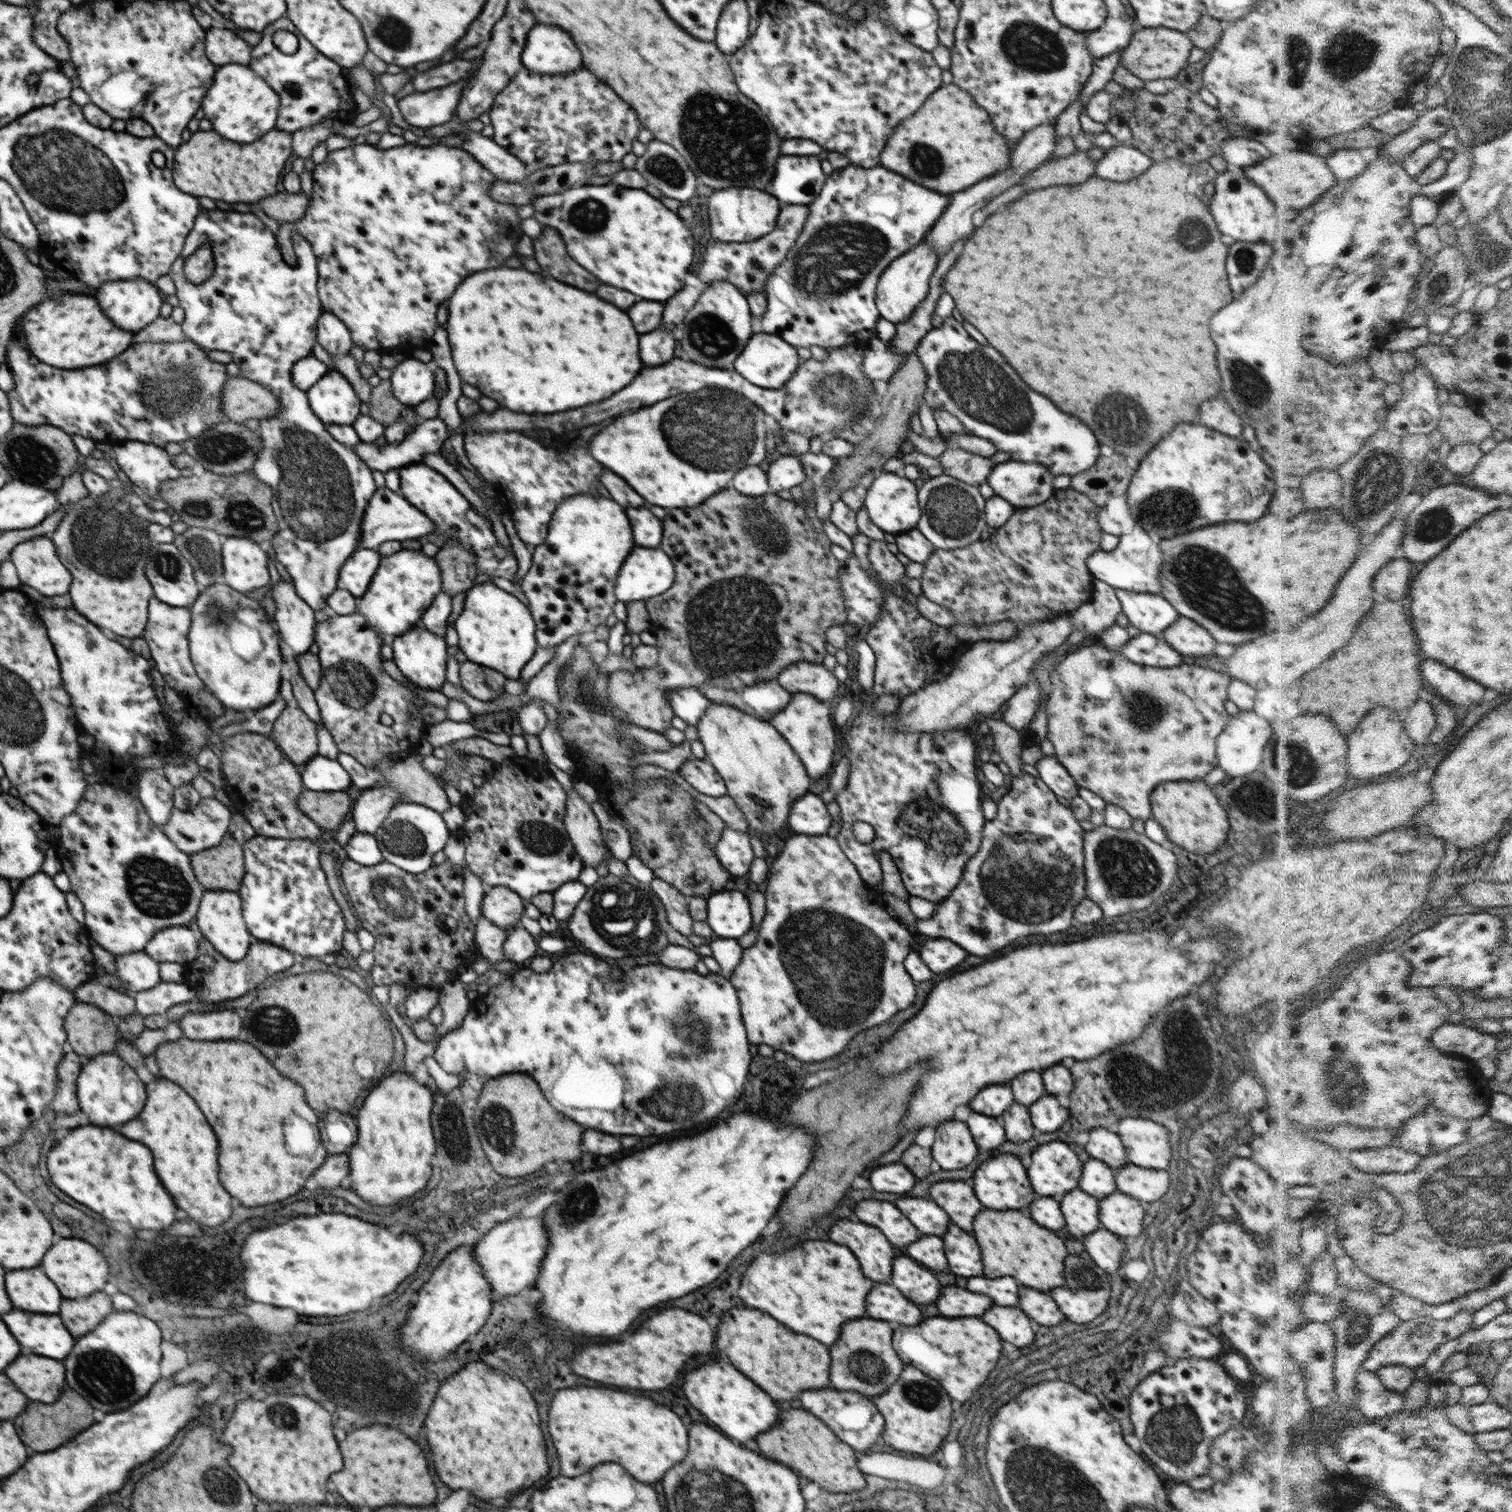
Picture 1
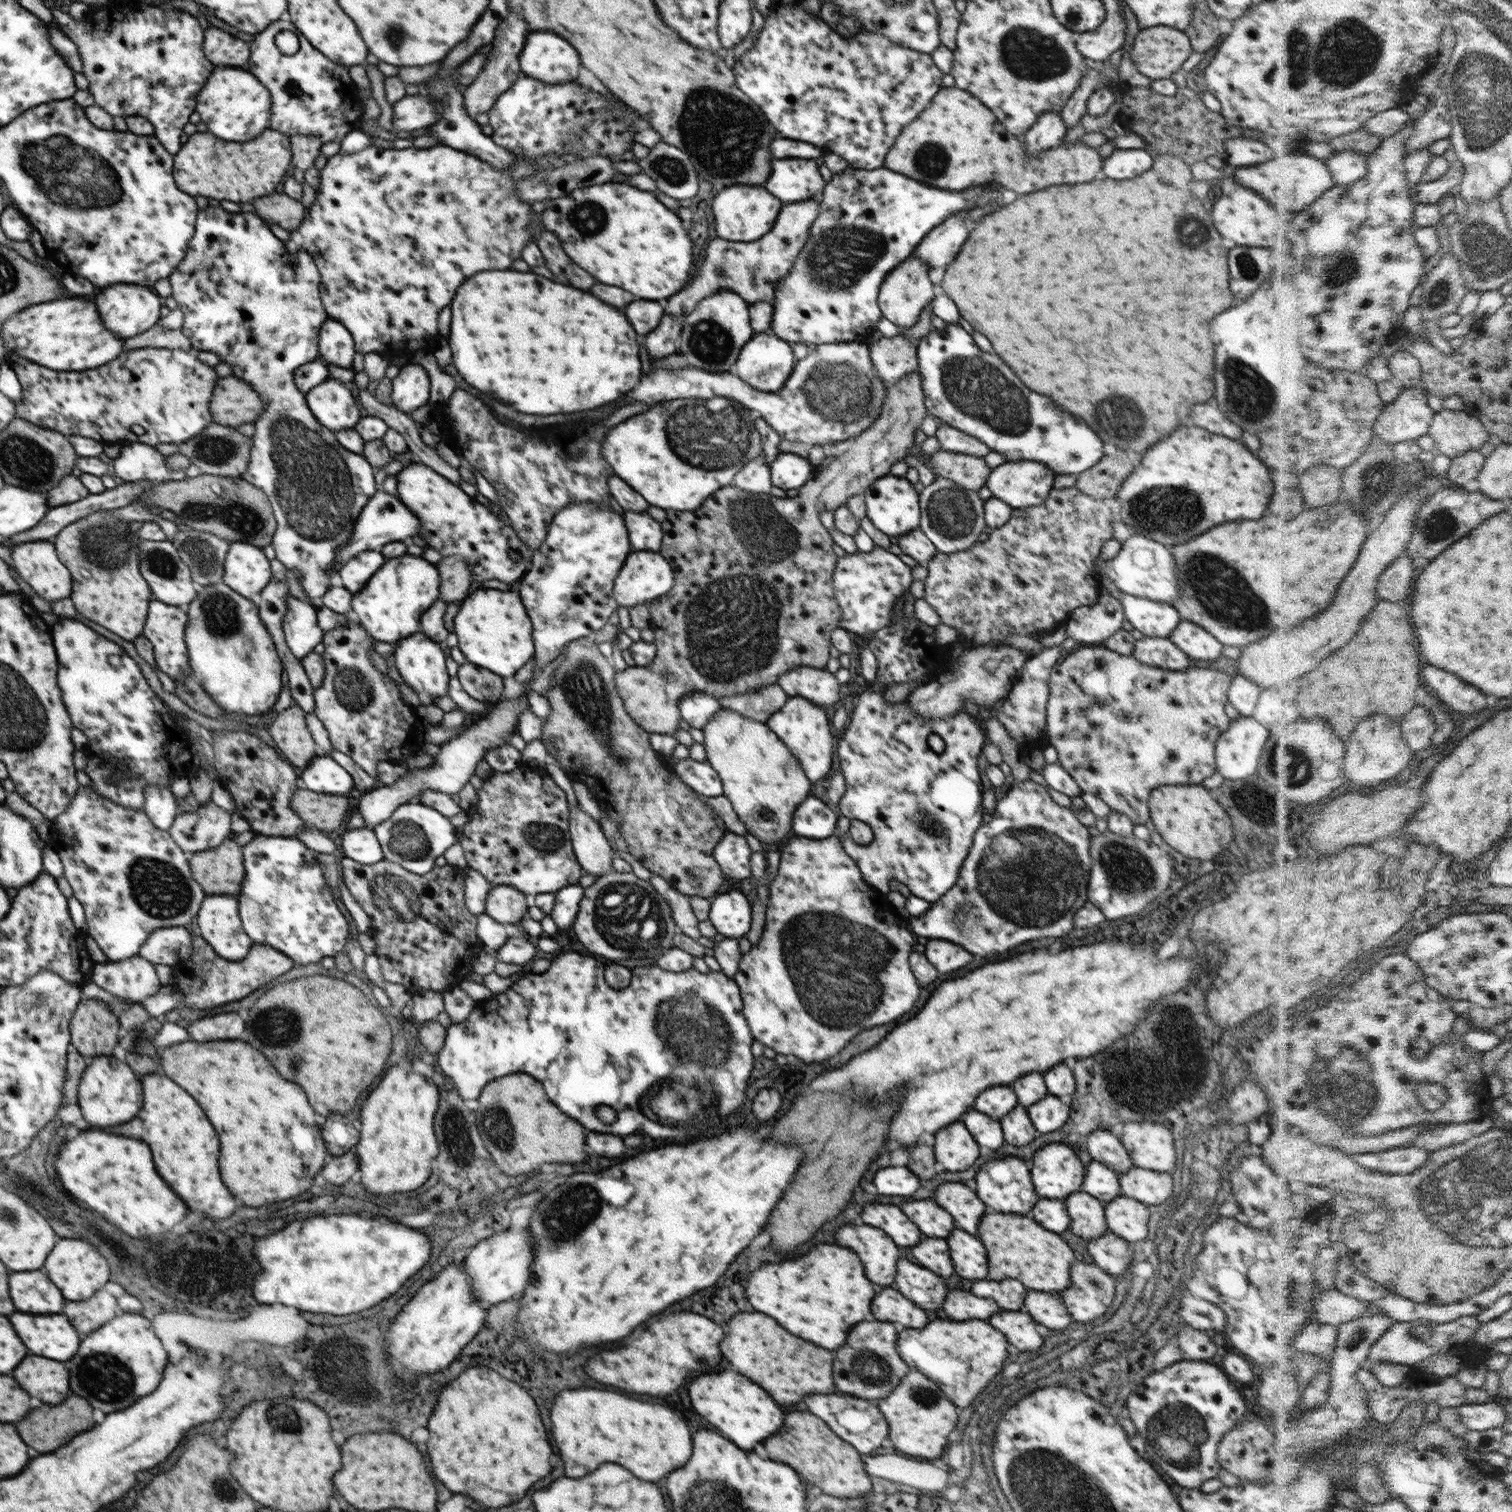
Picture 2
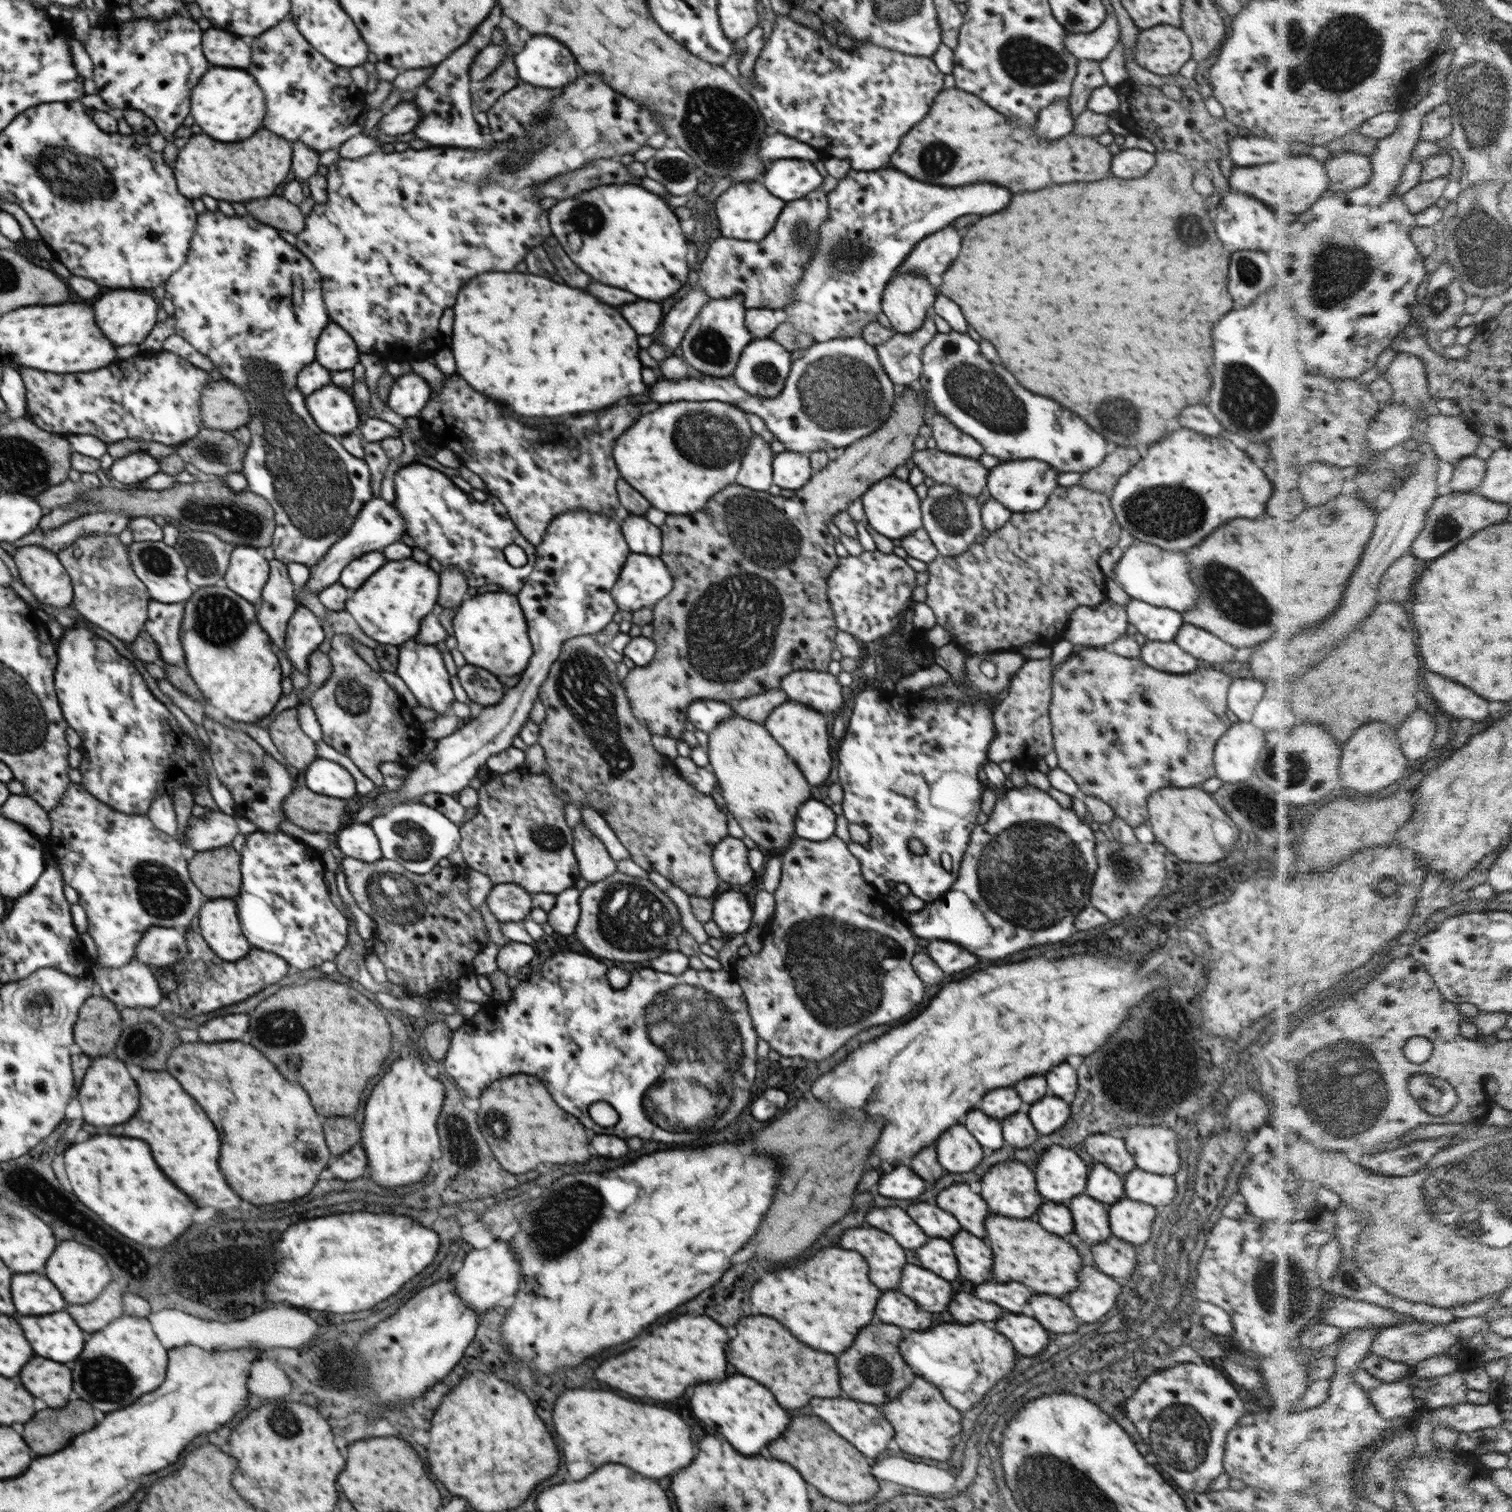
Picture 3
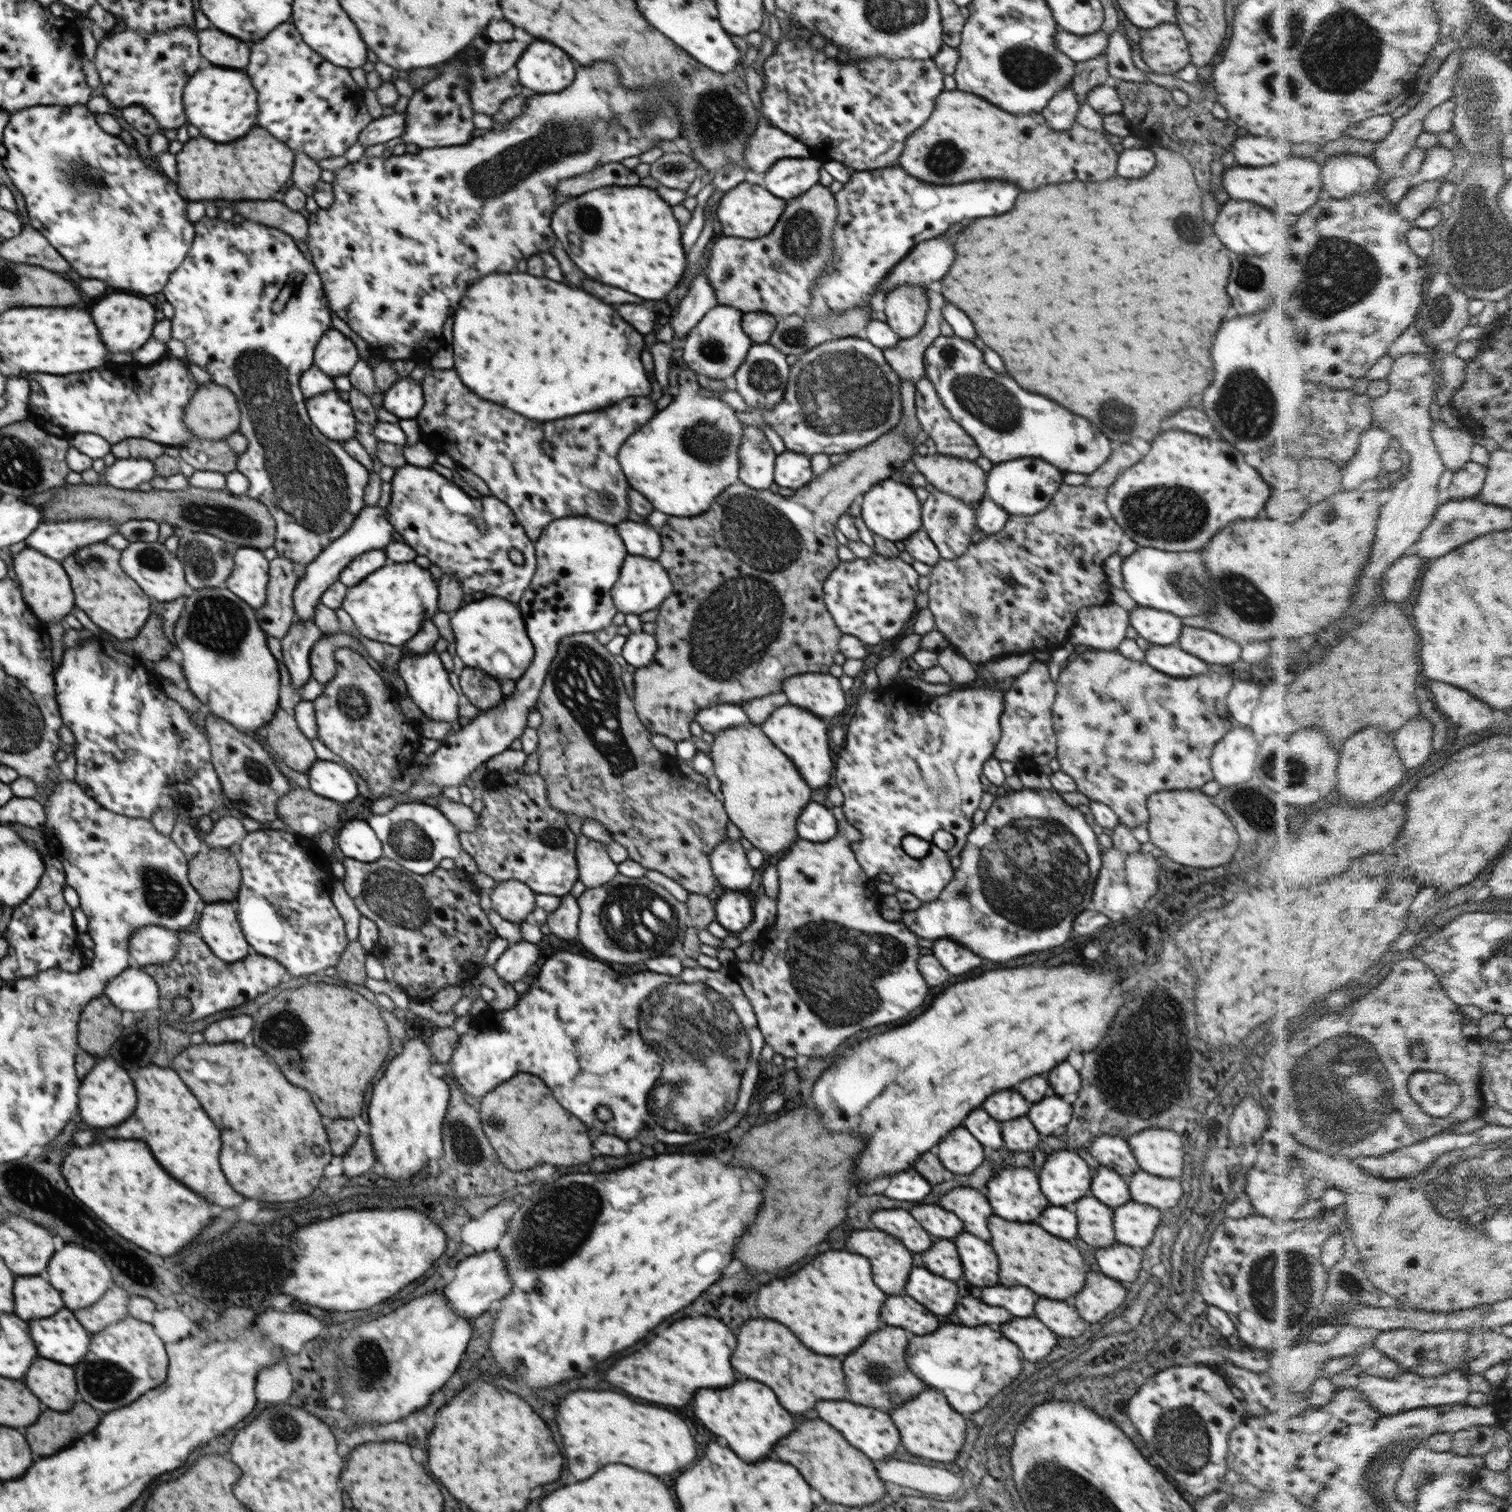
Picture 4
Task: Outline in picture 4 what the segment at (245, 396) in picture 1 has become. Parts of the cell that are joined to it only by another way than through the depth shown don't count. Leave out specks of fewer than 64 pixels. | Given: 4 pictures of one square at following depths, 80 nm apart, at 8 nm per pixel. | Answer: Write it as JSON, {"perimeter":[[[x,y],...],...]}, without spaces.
{"perimeter":[[[212,381],[202,383],[195,390],[184,409],[183,423],[193,438],[207,438],[208,440],[226,438],[239,430],[240,408],[238,401],[229,388],[214,384]]]}

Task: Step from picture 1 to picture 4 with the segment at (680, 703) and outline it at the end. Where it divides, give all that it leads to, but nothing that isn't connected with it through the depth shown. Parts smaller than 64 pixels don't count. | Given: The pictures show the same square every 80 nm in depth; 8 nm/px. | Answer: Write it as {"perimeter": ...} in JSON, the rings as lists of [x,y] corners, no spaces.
{"perimeter":[[[717,704],[700,709],[696,713],[694,722],[697,722],[704,732],[713,735],[726,731],[728,728],[732,729],[752,724],[748,715],[744,714],[740,704]]]}

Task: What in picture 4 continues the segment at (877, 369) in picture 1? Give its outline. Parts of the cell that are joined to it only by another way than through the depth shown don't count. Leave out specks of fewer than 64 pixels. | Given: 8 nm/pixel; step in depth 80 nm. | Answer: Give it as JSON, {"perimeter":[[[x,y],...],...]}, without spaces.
{"perimeter":[[[926,289],[928,297],[927,317],[922,330],[910,339],[900,338],[898,345],[892,348],[882,349],[882,355],[892,370],[898,374],[901,382],[911,380],[916,382],[924,376],[924,354],[926,349],[941,335],[940,323],[943,319],[942,308],[944,298],[940,292]]]}

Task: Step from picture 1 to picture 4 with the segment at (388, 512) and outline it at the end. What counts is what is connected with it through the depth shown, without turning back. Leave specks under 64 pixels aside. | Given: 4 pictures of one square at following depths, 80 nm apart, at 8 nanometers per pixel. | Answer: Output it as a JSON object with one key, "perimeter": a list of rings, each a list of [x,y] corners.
{"perimeter":[[[378,504],[364,507],[354,519],[352,526],[340,538],[331,542],[312,562],[305,565],[305,576],[297,581],[292,595],[295,610],[294,621],[314,619],[316,604],[321,600],[322,594],[331,584],[339,580],[340,573],[349,562],[352,562],[353,558],[368,550],[384,549],[388,543],[393,542],[391,538],[395,528],[390,524],[387,514],[386,508]]]}

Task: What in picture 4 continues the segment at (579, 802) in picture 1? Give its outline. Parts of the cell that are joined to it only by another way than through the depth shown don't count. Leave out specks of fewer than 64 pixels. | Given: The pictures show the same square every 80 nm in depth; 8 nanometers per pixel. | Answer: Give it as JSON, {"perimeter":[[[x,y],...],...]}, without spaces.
{"perimeter":[[[583,834],[577,837],[576,860],[579,880],[587,888],[602,886],[619,873],[606,846]]]}

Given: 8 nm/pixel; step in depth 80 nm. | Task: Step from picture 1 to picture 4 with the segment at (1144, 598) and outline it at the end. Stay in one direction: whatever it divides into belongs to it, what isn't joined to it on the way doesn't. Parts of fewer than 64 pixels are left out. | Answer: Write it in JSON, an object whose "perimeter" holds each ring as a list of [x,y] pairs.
{"perimeter":[[[1140,605],[1129,612],[1129,622],[1139,636],[1158,646],[1178,644],[1183,629],[1180,616]]]}

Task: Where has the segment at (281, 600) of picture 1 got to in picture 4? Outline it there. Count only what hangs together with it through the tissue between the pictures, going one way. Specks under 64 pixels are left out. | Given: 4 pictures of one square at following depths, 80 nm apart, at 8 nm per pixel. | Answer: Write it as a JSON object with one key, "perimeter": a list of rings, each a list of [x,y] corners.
{"perimeter":[[[297,620],[281,638],[282,656],[287,666],[292,688],[302,688],[311,676],[309,656],[314,644],[324,637],[313,620]]]}

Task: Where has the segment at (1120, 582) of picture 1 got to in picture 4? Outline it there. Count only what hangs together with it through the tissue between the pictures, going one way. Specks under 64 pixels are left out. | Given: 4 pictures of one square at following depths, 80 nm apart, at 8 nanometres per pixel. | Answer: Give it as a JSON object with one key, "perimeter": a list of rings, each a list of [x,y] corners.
{"perimeter":[[[1138,546],[1137,549],[1123,559],[1122,574],[1124,590],[1128,592],[1138,605],[1147,606],[1156,610],[1172,612],[1176,616],[1188,617],[1203,614],[1207,610],[1214,613],[1211,608],[1212,602],[1204,600],[1202,596],[1210,594],[1206,588],[1209,581],[1207,572],[1200,558],[1200,552],[1168,552]]]}

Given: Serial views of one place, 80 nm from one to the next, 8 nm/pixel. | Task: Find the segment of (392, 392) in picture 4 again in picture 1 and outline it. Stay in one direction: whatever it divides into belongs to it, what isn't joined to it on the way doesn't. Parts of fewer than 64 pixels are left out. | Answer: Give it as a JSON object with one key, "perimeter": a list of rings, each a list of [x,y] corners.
{"perimeter":[[[406,357],[392,370],[391,387],[393,395],[406,407],[417,406],[433,398],[436,385],[434,366],[419,359]]]}

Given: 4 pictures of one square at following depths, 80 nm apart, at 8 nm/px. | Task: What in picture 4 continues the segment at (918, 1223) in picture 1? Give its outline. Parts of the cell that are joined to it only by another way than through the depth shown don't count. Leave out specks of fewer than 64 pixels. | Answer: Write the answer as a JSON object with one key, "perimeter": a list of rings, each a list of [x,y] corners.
{"perimeter":[[[916,1206],[910,1210],[910,1214],[924,1226],[924,1230],[936,1238],[952,1240],[962,1232],[962,1222],[954,1214],[942,1210],[940,1206]]]}

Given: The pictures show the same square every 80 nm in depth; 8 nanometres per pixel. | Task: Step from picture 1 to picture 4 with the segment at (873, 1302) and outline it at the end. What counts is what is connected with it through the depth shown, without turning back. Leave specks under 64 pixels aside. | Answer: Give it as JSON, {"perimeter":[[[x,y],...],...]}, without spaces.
{"perimeter":[[[890,1296],[884,1304],[882,1318],[888,1326],[904,1328],[918,1336],[930,1334],[940,1326],[938,1318],[910,1296]]]}

